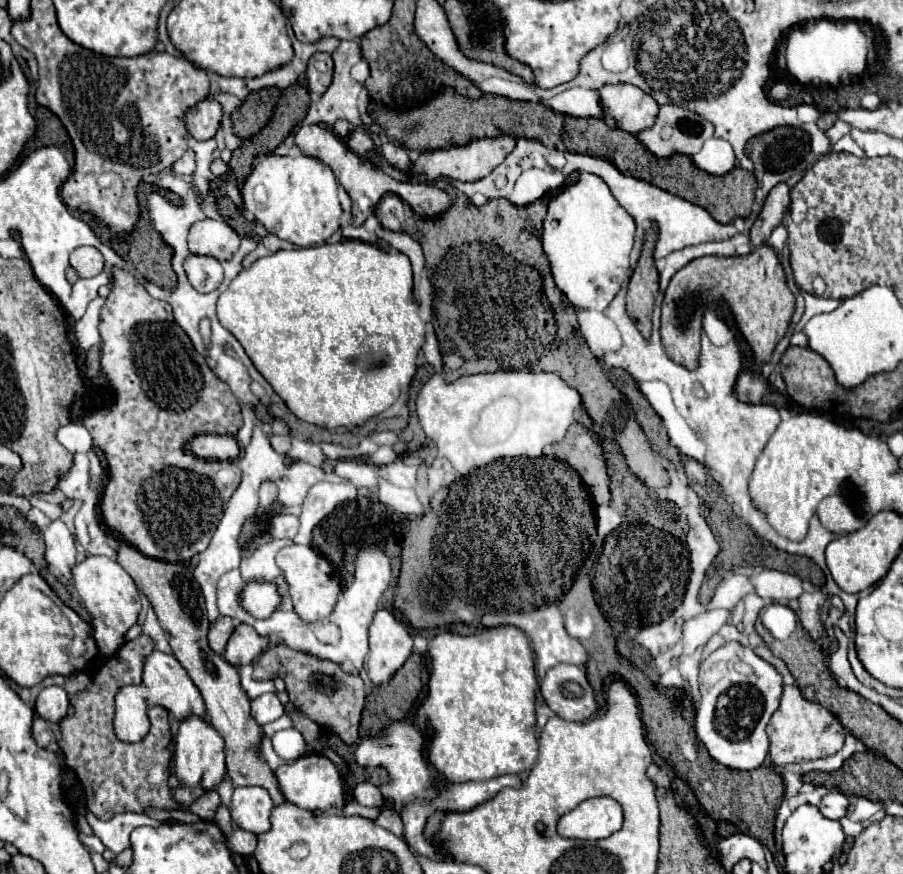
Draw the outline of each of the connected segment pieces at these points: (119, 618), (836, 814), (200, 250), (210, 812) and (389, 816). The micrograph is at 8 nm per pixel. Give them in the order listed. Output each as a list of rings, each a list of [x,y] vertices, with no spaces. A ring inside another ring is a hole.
[[[105,555],[85,557],[83,561],[71,567],[71,575],[73,575],[77,595],[81,597],[87,611],[93,615],[95,639],[101,655],[105,657],[115,655],[123,645],[123,637],[127,629],[137,623],[137,615],[141,611],[141,601],[139,601],[139,591],[135,581],[115,559],[109,559]]]
[[[839,791],[827,793],[827,795],[823,797],[821,805],[819,805],[821,813],[823,813],[825,817],[829,817],[829,819],[841,819],[841,817],[845,817],[845,815],[847,815],[847,807],[849,807],[849,801],[847,801],[847,797],[845,797],[843,793],[839,793]]]
[[[203,219],[189,229],[189,251],[193,255],[213,255],[221,261],[229,259],[237,247],[239,235],[225,221]]]
[[[217,791],[211,797],[201,797],[201,819],[211,821],[213,815],[215,815],[215,811],[217,811],[217,807],[219,807],[219,803],[221,801],[219,801]]]
[[[381,809],[381,813],[379,813],[379,817],[375,819],[375,823],[377,823],[377,825],[381,825],[383,829],[391,831],[393,835],[397,835],[397,837],[401,837],[401,839],[405,839],[403,823],[401,823],[401,817],[399,817],[399,813],[397,813],[397,811],[393,811],[393,809]]]

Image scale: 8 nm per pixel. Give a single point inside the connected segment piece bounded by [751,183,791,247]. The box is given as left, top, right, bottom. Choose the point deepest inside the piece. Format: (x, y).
(778, 200)

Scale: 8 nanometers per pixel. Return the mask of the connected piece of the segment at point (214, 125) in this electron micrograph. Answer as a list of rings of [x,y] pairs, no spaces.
[[[207,97],[201,103],[189,107],[189,111],[185,113],[185,123],[187,123],[187,131],[197,139],[197,141],[205,141],[215,137],[219,123],[221,123],[221,105],[219,101]]]

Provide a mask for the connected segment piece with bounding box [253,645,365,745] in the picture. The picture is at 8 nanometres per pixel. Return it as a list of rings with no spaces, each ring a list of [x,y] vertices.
[[[275,645],[267,649],[261,659],[253,663],[253,679],[273,679],[281,677],[287,685],[289,699],[301,707],[301,711],[311,717],[317,725],[329,727],[345,743],[355,743],[359,737],[359,717],[365,703],[365,683],[359,675],[345,673],[337,663],[329,663],[327,659],[313,659],[313,655],[305,655],[303,651],[293,651],[285,645]]]

